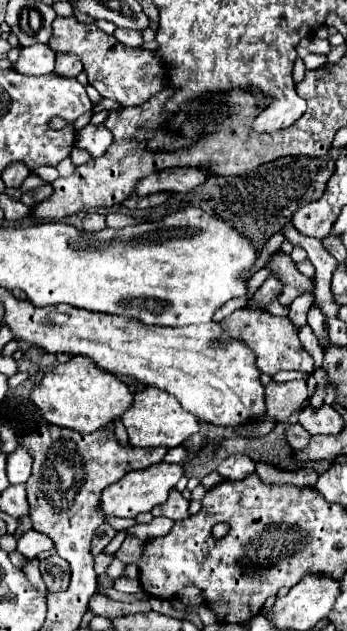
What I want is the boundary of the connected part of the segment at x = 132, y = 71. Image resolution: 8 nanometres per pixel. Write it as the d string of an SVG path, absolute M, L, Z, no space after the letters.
M75 16L57 18L53 22L53 36L49 40L49 46L55 52L69 52L79 56L89 76L89 84L103 98L109 98L121 106L141 106L163 88L165 70L161 60L153 52L143 52L143 48L121 46L121 42L117 42L111 35L107 36L93 22L81 24Z

